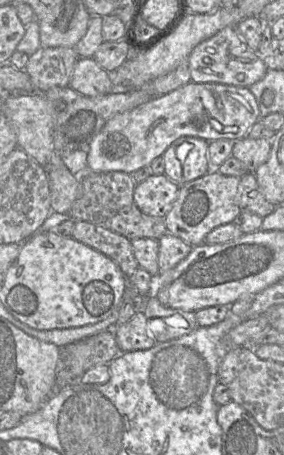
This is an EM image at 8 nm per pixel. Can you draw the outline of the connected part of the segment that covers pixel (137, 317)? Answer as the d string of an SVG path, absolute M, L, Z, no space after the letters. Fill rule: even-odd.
M137 310L128 322L115 326L115 339L121 352L147 350L156 344L142 310Z

